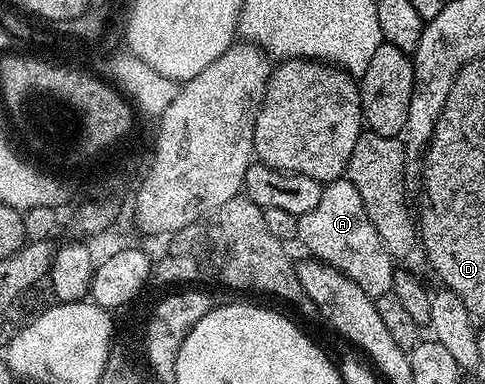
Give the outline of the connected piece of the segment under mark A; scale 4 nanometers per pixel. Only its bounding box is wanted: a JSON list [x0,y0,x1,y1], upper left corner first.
[297,179,395,298]

